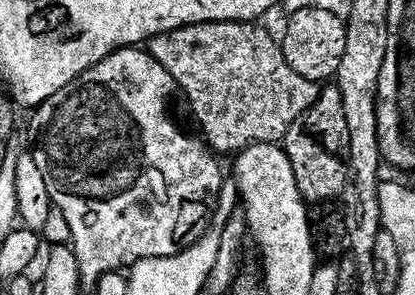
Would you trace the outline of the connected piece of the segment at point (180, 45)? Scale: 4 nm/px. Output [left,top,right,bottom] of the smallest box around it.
[149,21,322,155]

